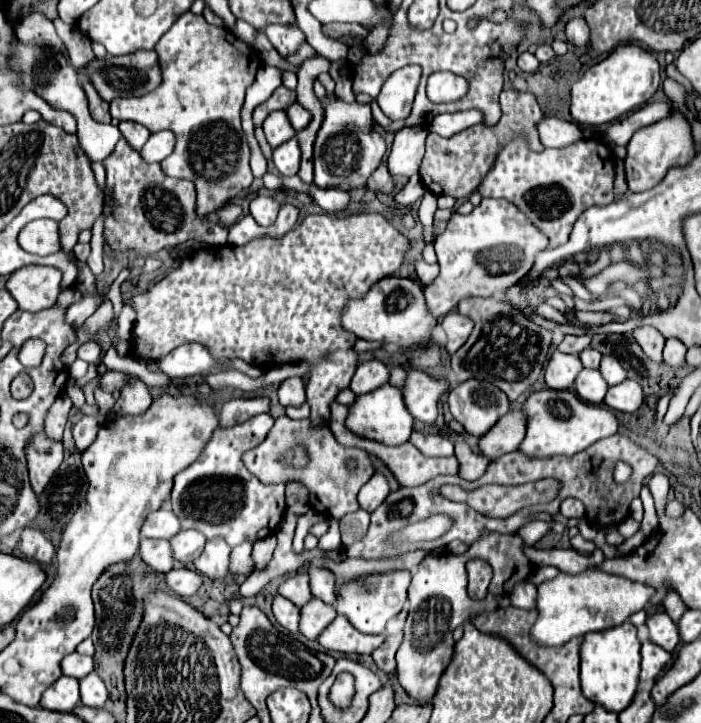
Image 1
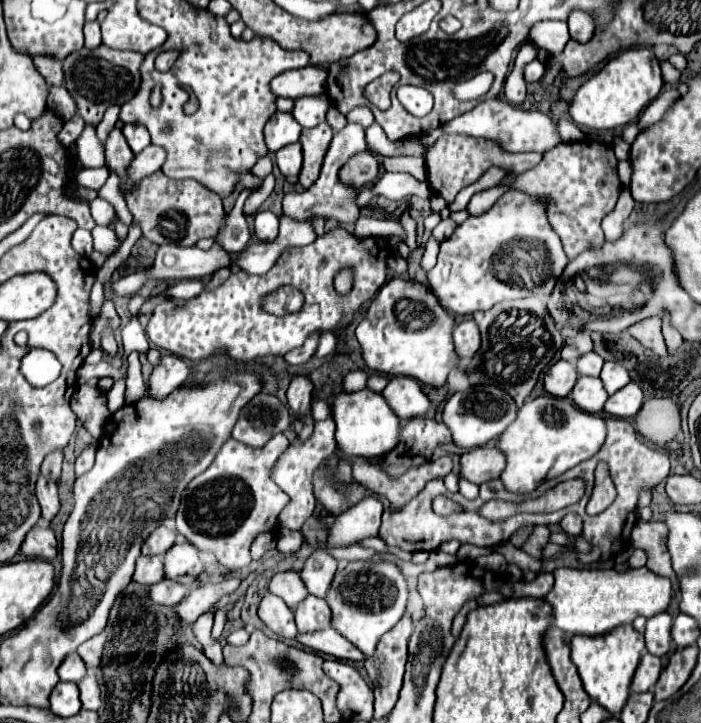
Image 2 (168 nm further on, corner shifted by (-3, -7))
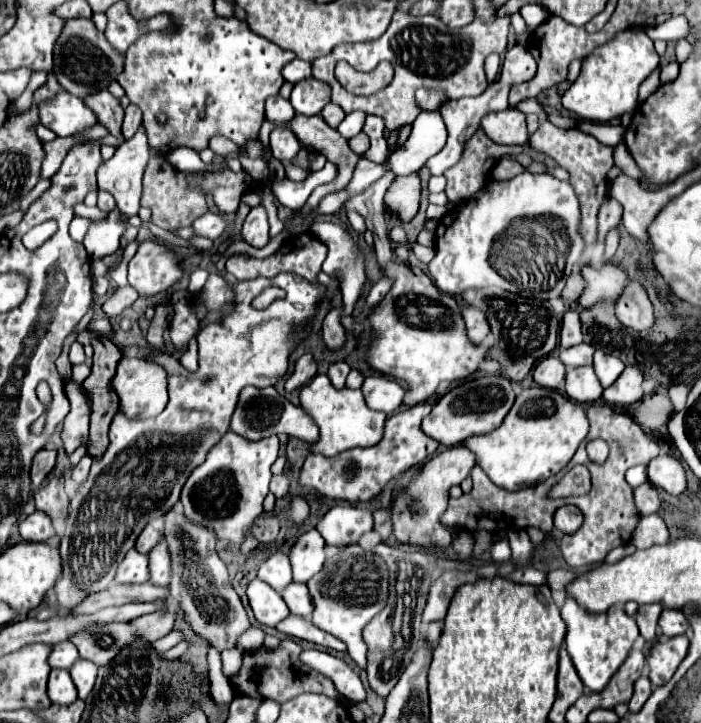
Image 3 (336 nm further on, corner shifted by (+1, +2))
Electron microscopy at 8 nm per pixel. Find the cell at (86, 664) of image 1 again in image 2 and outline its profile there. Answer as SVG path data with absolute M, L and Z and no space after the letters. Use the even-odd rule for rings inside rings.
M69 654L65 660L63 660L63 664L59 666L59 678L61 680L69 680L69 682L79 682L79 680L83 680L85 678L85 674L87 674L87 666L85 666L85 662L81 662L81 656L79 654Z

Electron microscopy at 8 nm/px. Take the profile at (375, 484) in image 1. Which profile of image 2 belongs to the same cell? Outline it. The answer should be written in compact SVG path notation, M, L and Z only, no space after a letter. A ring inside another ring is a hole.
M373 496L363 498L361 502L351 506L351 510L337 516L327 536L327 542L335 546L347 546L359 542L361 538L377 536L377 530L381 526L381 514L383 504L377 498Z

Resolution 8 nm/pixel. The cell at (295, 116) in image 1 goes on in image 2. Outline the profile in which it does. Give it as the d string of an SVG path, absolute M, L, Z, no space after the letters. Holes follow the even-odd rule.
M303 96L295 100L295 108L293 108L293 118L303 126L303 128L315 128L317 124L321 124L325 120L325 112L327 112L327 96Z

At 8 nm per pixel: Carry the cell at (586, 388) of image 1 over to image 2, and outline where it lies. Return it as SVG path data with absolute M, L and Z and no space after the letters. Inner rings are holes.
M581 376L581 378L577 380L577 386L575 386L573 392L571 392L571 398L573 398L573 402L575 402L581 410L591 412L591 414L599 414L599 412L603 412L603 406L605 406L605 402L607 402L609 394L605 392L601 378Z

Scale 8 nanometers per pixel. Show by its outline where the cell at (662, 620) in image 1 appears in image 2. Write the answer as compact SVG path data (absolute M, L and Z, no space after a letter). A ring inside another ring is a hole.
M667 612L657 614L657 616L647 620L645 642L647 642L647 650L651 654L665 656L671 650L671 644L673 644L671 626L673 626L673 618Z

